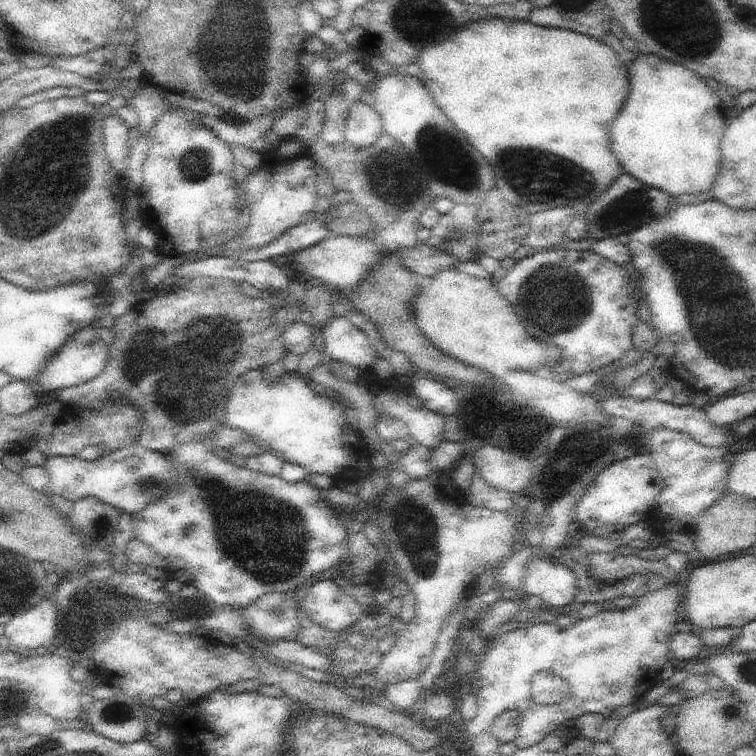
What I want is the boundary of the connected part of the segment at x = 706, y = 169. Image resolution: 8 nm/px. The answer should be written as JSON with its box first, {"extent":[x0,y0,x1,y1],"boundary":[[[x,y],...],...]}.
{"extent":[611,56,729,198],"boundary":[[[637,56],[629,70],[629,96],[611,126],[611,152],[621,162],[625,174],[635,178],[647,188],[661,190],[671,198],[699,196],[713,192],[715,180],[721,172],[721,140],[729,126],[729,116],[719,108],[717,92],[691,70],[665,62],[659,56]]]}

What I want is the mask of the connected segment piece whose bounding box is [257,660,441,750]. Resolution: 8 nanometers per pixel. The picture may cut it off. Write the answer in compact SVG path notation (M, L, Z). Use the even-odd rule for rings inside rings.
M269 662L267 664L259 664L259 670L261 674L257 674L257 680L263 684L263 686L273 686L273 688L279 688L285 696L293 698L293 702L307 702L311 708L315 710L325 710L325 712L333 712L337 714L339 718L347 718L347 720L353 720L357 724L365 724L365 726L375 726L375 728L383 728L387 730L389 734L395 734L395 736L401 736L405 738L413 748L417 750L425 750L425 748L431 748L431 746L437 746L441 738L437 738L437 734L431 730L425 730L421 724L419 724L419 716L413 716L413 714L407 714L407 712L401 712L401 710L395 710L395 708L381 708L373 702L357 702L353 700L351 696L347 694L341 694L341 688L335 688L331 684L321 684L321 682L313 682L305 676L305 672L293 672L289 668L283 668L279 662Z

